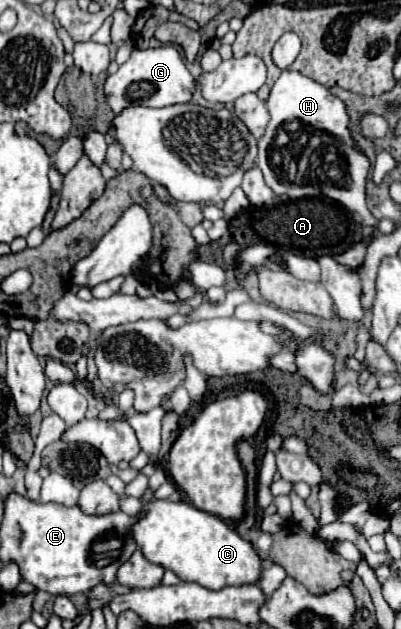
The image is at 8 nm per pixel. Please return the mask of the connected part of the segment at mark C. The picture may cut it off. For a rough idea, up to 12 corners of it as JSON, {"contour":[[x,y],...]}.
{"contour":[[156,499],[132,527],[150,563],[210,591],[264,561],[220,517]]}

